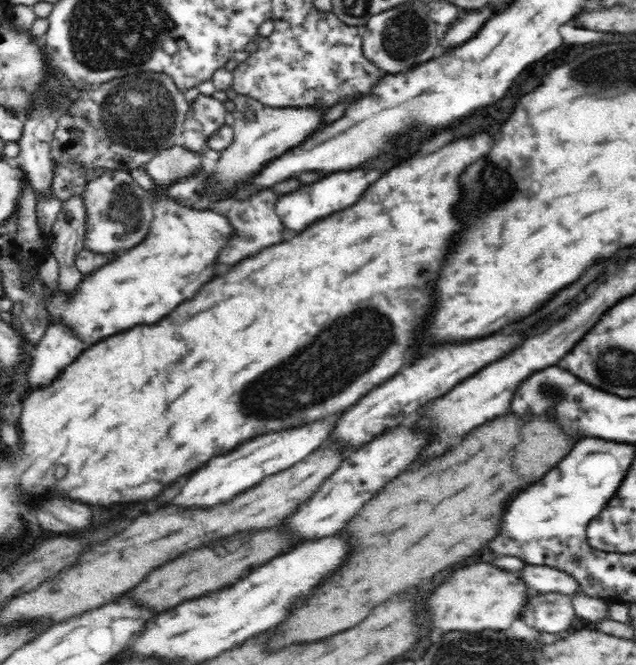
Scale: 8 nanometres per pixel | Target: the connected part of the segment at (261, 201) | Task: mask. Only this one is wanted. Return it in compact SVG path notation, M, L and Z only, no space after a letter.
M272 190L258 192L258 196L254 196L254 200L246 200L246 204L234 202L234 208L230 208L230 212L226 212L226 216L230 218L230 224L234 220L234 228L238 228L238 236L234 236L234 244L230 244L230 248L226 248L226 256L222 256L222 260L226 260L226 264L234 264L242 258L258 254L266 246L282 242L284 224L280 222L274 208L276 208L276 194Z

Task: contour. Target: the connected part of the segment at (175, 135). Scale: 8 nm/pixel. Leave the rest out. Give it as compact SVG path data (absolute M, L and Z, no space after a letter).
M150 71L125 73L98 86L79 91L66 112L58 119L57 129L49 142L52 162L61 165L73 160L74 163L86 164L90 170L105 168L130 172L133 168L142 168L158 152L180 142L183 124L190 108L184 93L170 75Z

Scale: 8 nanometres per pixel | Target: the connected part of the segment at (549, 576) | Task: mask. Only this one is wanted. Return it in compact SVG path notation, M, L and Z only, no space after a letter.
M525 563L524 568L522 568L518 573L521 579L525 582L525 585L533 592L566 593L566 595L570 595L570 598L574 593L582 593L581 588L579 588L579 582L567 574L567 572L560 571L557 568L552 568L546 565L531 565Z

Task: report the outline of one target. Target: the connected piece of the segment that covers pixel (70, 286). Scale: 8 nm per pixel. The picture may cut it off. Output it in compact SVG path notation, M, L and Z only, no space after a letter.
M83 194L66 200L64 208L54 222L54 240L52 253L57 260L59 278L57 290L70 296L78 284L84 280L82 273L75 268L77 252L84 248L86 213Z

